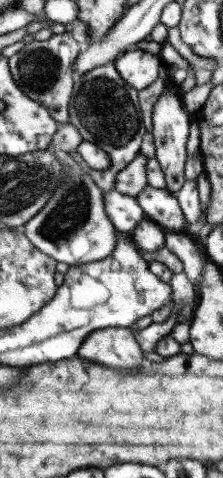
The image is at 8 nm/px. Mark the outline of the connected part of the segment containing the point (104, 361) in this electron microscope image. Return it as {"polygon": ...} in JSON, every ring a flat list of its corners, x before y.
{"polygon":[[123,327,93,330,78,346,76,354,83,360,117,370,135,370,146,362,133,333]]}

